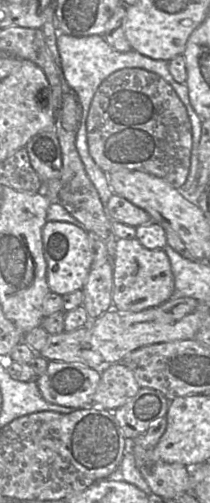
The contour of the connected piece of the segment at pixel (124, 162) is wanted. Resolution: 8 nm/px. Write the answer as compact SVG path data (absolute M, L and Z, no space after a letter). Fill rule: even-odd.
M120 69L100 84L87 114L86 138L90 156L106 173L137 170L162 178L179 189L190 172L193 139L187 108L170 84L145 69Z

